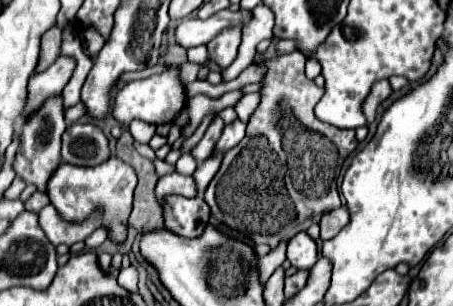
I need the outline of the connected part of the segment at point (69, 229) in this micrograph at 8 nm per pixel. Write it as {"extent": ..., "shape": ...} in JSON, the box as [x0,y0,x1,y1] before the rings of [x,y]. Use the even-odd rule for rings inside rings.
{"extent":[38,204,100,246],"shape":[[[50,204],[44,206],[38,216],[40,216],[40,228],[44,230],[46,238],[54,246],[58,246],[58,244],[72,246],[74,242],[86,240],[100,226],[98,216],[92,216],[92,220],[84,220],[84,224],[64,224],[64,220],[60,220],[60,216],[56,216],[56,208],[52,208]]]}

